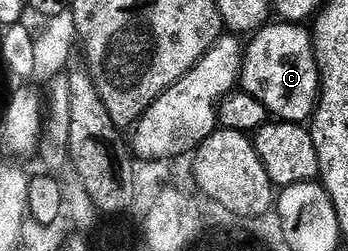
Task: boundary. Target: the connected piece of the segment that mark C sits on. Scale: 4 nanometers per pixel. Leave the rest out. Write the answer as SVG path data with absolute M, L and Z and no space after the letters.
M274 21L263 25L253 32L251 43L247 42L242 56L241 90L247 91L256 101L270 110L275 120L283 123L309 124L314 118L320 94L320 68L314 52L314 37L305 26L289 21Z

